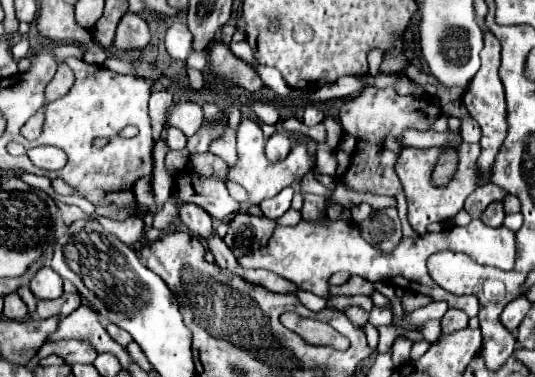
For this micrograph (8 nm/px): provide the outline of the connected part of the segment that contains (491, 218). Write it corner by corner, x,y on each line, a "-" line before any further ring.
494,201
488,205
488,209
484,211
482,215
482,221
490,227
498,227
502,225
502,219
504,219
504,209
502,209
502,201

